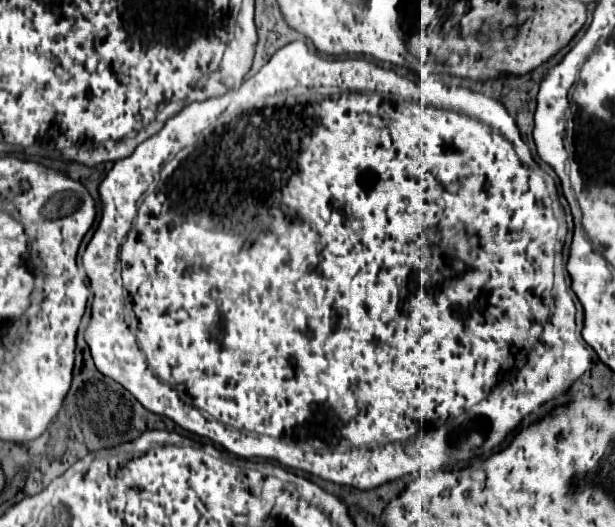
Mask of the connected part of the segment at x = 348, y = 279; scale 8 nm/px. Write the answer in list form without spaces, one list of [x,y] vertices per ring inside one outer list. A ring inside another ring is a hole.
[[[296,40],[296,42],[290,42],[284,48],[280,48],[268,60],[268,64],[264,64],[258,74],[254,74],[252,78],[244,80],[240,84],[240,88],[228,90],[220,98],[210,98],[210,100],[204,100],[204,102],[188,104],[182,112],[169,119],[158,134],[154,134],[152,138],[142,142],[132,152],[132,156],[128,156],[124,160],[118,160],[112,166],[112,170],[108,172],[108,176],[102,180],[102,184],[98,186],[98,194],[100,194],[100,202],[102,202],[102,218],[100,218],[98,228],[96,228],[96,232],[94,232],[92,240],[88,242],[88,246],[84,250],[84,256],[82,256],[82,266],[84,266],[84,272],[86,272],[88,280],[90,280],[90,288],[94,292],[92,316],[90,316],[90,322],[86,326],[84,340],[86,340],[88,348],[90,348],[90,354],[94,358],[96,368],[104,376],[108,376],[108,378],[116,380],[118,384],[122,384],[146,410],[150,410],[154,414],[160,414],[160,416],[168,416],[180,428],[184,428],[184,430],[188,430],[192,434],[210,438],[212,442],[216,442],[224,450],[228,450],[230,454],[236,454],[240,458],[270,458],[270,460],[280,462],[282,466],[288,466],[288,468],[294,468],[294,470],[302,470],[302,472],[314,474],[314,476],[318,476],[322,480],[328,480],[328,482],[334,482],[334,484],[342,484],[342,486],[360,488],[360,490],[376,488],[376,486],[380,486],[384,482],[400,478],[400,442],[414,442],[416,454],[422,458],[422,462],[426,462],[426,472],[436,470],[436,468],[444,468],[444,466],[448,466],[448,462],[470,460],[474,456],[486,456],[486,454],[492,452],[492,448],[496,448],[506,438],[506,434],[512,428],[516,428],[522,422],[522,418],[526,414],[530,414],[532,410],[536,410],[544,402],[552,400],[556,394],[568,390],[570,384],[588,370],[590,354],[588,354],[588,350],[584,346],[584,340],[580,338],[580,334],[576,330],[576,307],[573,293],[566,282],[567,271],[562,249],[568,233],[568,227],[564,209],[559,202],[555,181],[533,159],[532,152],[528,150],[528,146],[522,142],[522,138],[518,134],[514,118],[506,112],[506,108],[498,100],[466,90],[465,86],[460,84],[462,81],[460,78],[450,75],[430,76],[433,73],[430,72],[430,69],[426,69],[428,68],[426,63],[429,62],[421,62],[423,63],[417,66],[417,73],[412,76],[415,80],[412,80],[410,75],[398,76],[394,70],[380,68],[380,66],[376,66],[372,62],[366,62],[366,60],[360,60],[360,58],[336,60],[336,58],[322,56],[310,44],[306,44],[304,40]],[[119,252],[122,279],[121,275],[116,275],[116,263]],[[125,290],[128,290],[128,294],[132,296],[132,312],[134,312],[138,323],[129,322],[128,318],[126,318],[124,312],[126,309],[124,308]]]

